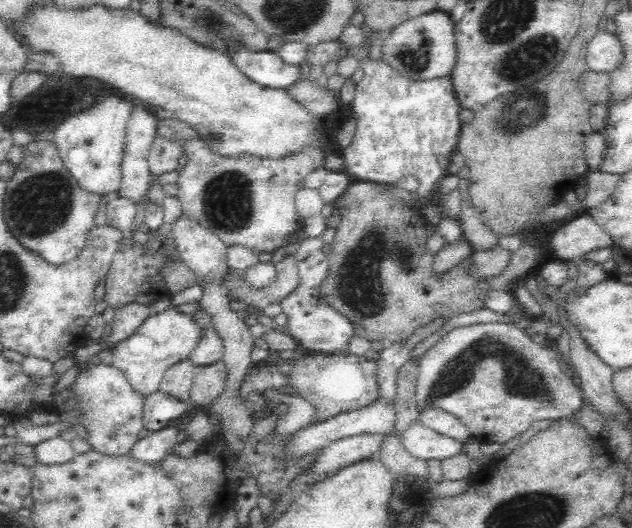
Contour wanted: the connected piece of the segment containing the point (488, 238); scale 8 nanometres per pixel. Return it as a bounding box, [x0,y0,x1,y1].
[457,174,498,251]

